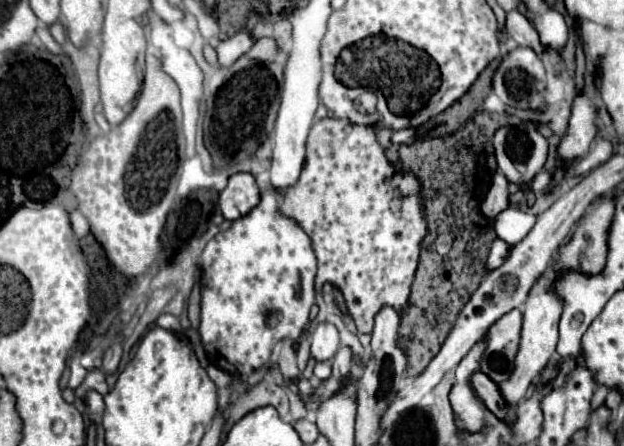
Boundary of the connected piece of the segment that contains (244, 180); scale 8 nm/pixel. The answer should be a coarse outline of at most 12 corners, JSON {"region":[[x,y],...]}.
{"region":[[250,173],[230,177],[220,193],[224,219],[236,221],[260,201]]}

